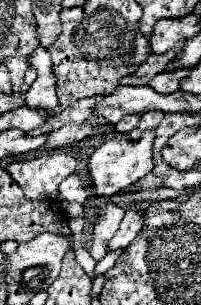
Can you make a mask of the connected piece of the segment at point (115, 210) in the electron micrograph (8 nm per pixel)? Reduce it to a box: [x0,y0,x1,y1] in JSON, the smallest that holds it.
[91,203,123,259]

